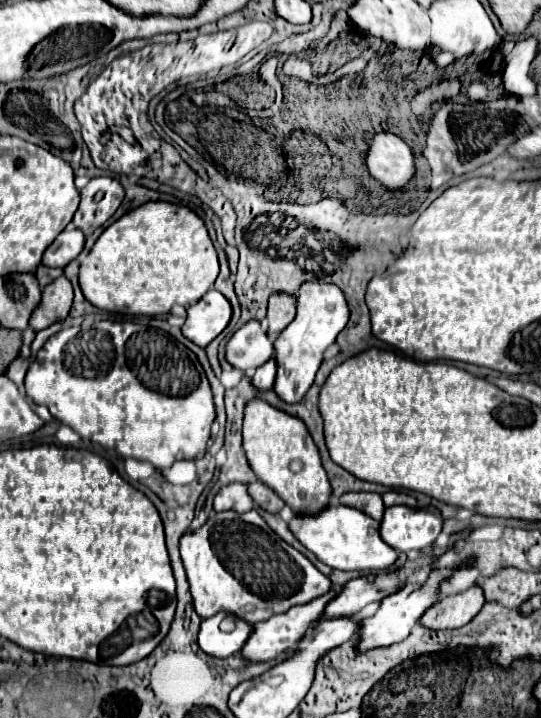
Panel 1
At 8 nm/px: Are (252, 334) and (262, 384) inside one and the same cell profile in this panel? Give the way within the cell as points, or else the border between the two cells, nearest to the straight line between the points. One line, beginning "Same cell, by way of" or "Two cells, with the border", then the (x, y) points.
Two cells, with the border (251, 375), (253, 372), (256, 372), (258, 367), (267, 363), (268, 359), (275, 356)

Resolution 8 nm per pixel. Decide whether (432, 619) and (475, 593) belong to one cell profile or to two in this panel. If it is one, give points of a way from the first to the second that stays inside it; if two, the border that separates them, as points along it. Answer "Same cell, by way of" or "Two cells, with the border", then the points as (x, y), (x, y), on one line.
Same cell, by way of (434, 623)

